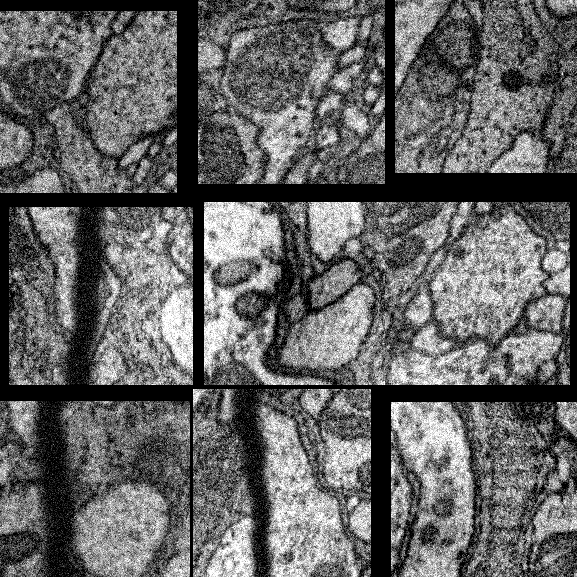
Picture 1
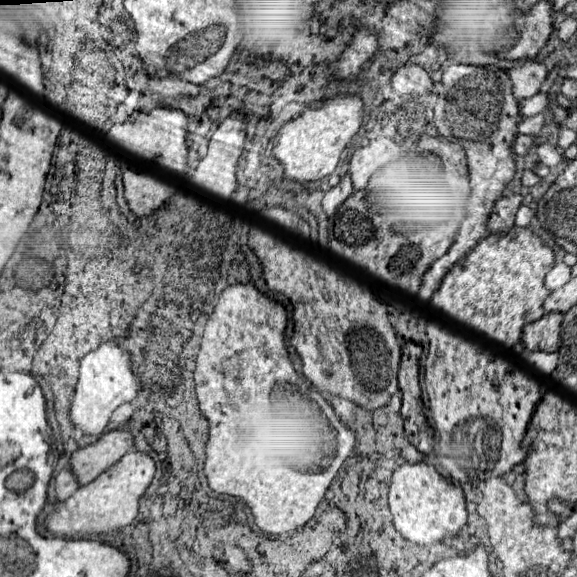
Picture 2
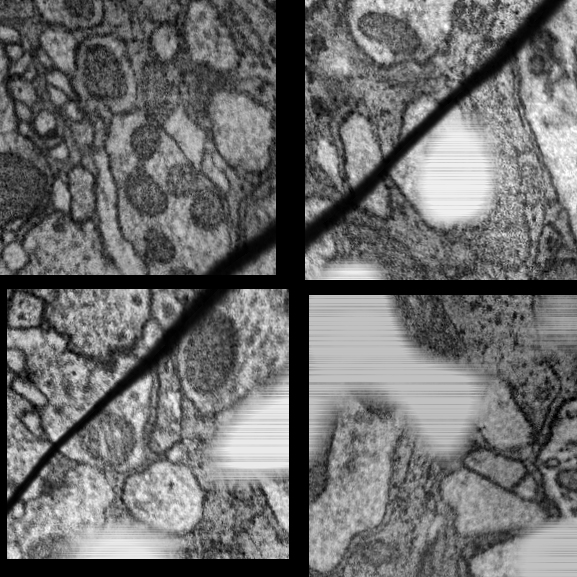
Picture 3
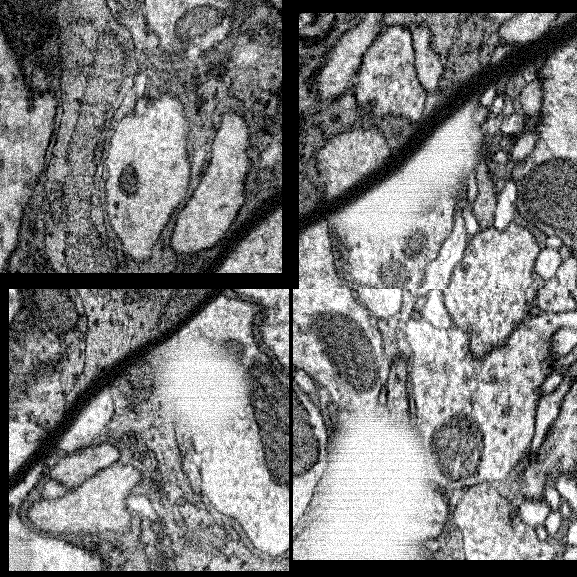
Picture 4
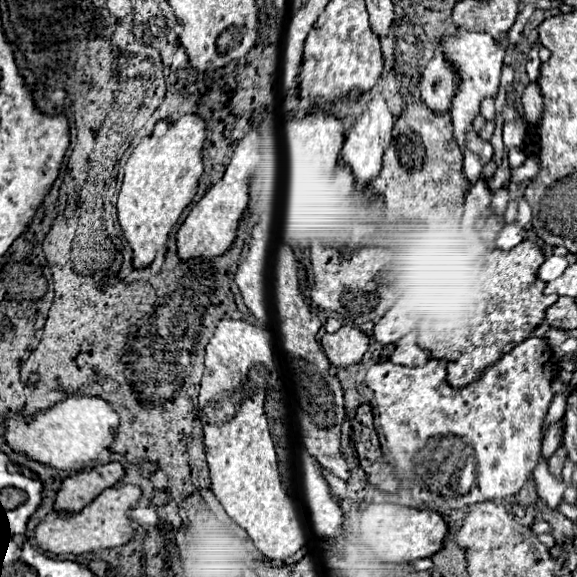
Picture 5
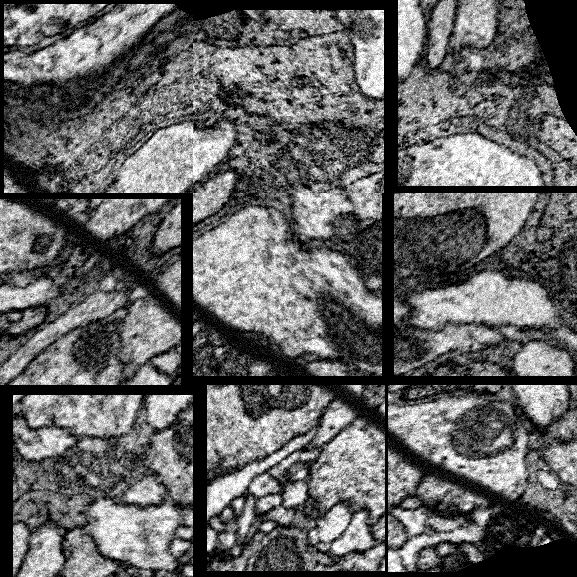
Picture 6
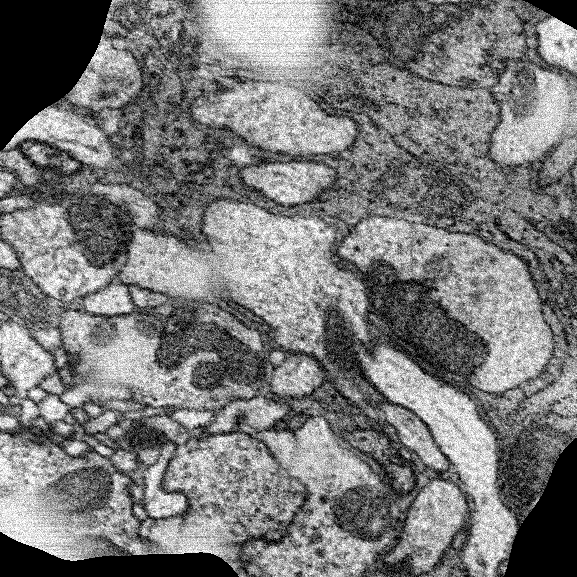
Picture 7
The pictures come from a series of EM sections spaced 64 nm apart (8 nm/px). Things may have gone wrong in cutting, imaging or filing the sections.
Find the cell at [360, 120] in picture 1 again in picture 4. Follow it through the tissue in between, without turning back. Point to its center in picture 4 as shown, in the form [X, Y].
[513, 126]

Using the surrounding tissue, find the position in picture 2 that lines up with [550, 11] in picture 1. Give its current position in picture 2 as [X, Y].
[133, 202]

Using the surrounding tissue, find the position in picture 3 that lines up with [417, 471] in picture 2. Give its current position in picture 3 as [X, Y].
[170, 466]

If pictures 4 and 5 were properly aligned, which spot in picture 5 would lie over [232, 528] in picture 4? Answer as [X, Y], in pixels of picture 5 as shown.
[242, 533]

